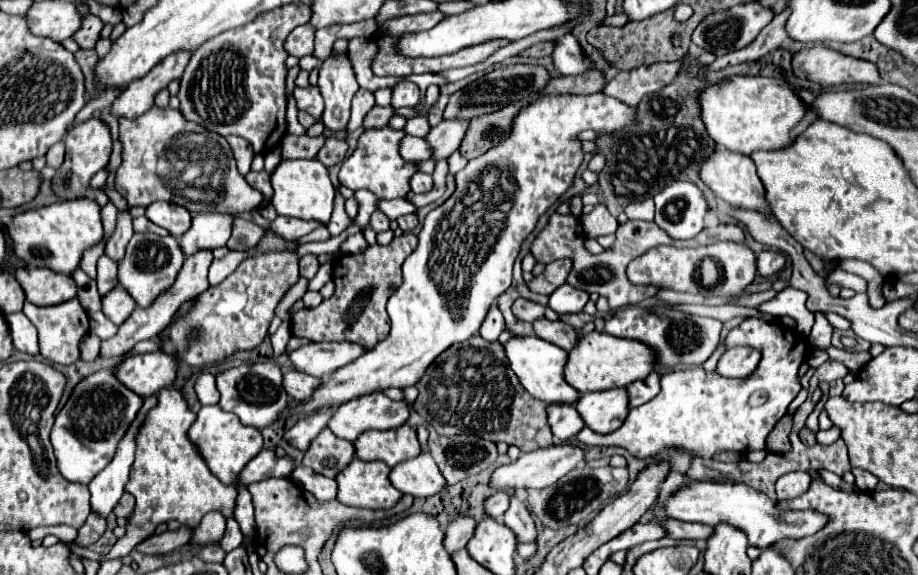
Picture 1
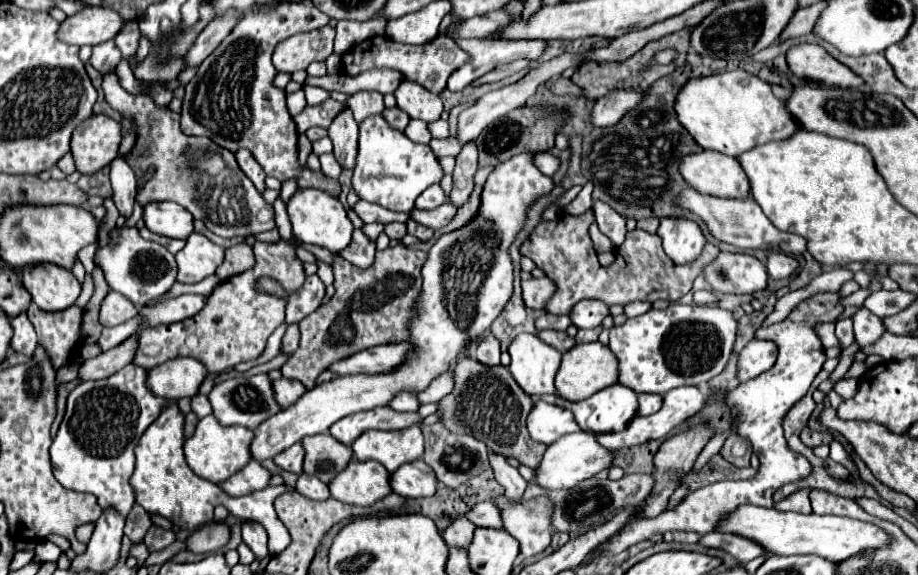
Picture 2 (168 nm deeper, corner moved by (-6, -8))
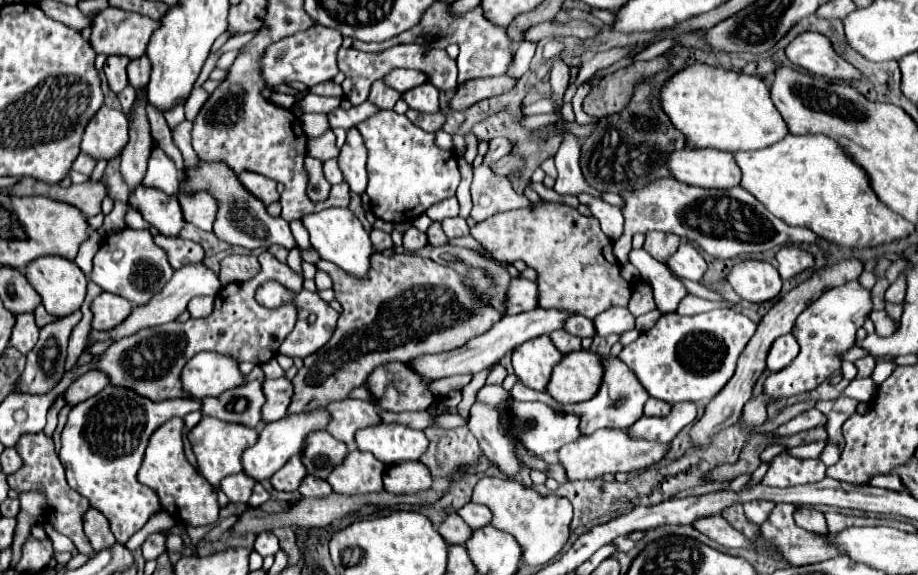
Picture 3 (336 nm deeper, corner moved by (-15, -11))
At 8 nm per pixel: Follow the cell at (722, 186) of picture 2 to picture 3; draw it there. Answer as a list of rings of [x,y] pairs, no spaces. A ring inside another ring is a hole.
[[[680,149],[668,155],[668,171],[674,179],[706,189],[730,189],[740,185],[740,169],[734,155],[720,149]]]

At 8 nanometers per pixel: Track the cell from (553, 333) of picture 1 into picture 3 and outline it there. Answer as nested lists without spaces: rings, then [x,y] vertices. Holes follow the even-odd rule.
[[[560,329],[560,331],[556,331],[556,333],[550,333],[550,339],[552,339],[552,343],[556,345],[556,349],[558,349],[560,353],[564,353],[564,355],[582,349],[582,347],[580,347],[580,341],[582,341],[582,339],[566,333],[564,329]]]

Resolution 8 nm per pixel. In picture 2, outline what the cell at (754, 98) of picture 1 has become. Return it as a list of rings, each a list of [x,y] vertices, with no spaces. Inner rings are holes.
[[[745,70],[693,78],[679,92],[677,114],[679,122],[683,122],[703,150],[715,150],[727,156],[739,156],[773,140],[787,140],[801,130],[793,114],[787,112],[785,102],[771,92],[771,86]]]

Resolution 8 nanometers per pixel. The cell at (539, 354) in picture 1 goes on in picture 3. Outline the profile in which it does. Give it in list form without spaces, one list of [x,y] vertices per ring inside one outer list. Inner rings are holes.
[[[548,335],[536,337],[522,343],[512,351],[512,367],[516,377],[530,389],[546,391],[548,375],[552,367],[560,361],[562,353],[554,347]]]

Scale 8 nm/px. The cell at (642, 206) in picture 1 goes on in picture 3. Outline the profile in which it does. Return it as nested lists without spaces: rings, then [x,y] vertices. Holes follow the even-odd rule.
[[[648,233],[646,243],[644,243],[644,251],[648,251],[660,263],[666,263],[668,257],[678,251],[680,243],[682,243],[682,239],[672,233]]]

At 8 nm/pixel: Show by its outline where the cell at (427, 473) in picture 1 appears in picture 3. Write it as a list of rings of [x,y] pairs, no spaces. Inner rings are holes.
[[[400,461],[396,465],[390,465],[390,469],[384,471],[384,491],[388,493],[418,493],[422,489],[432,487],[432,477],[426,465],[420,461]]]

